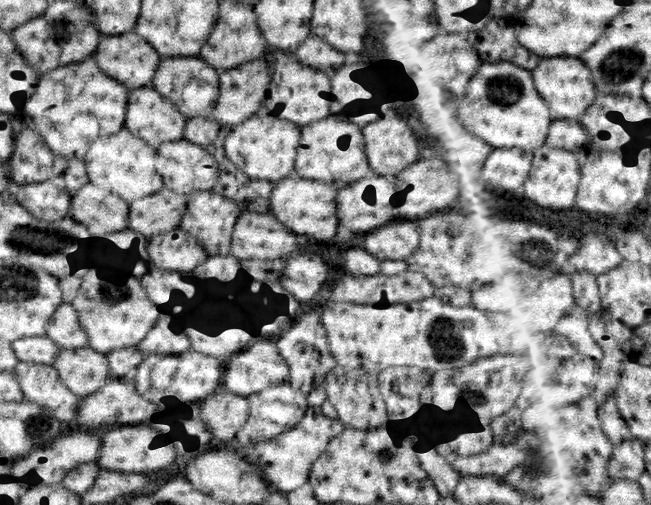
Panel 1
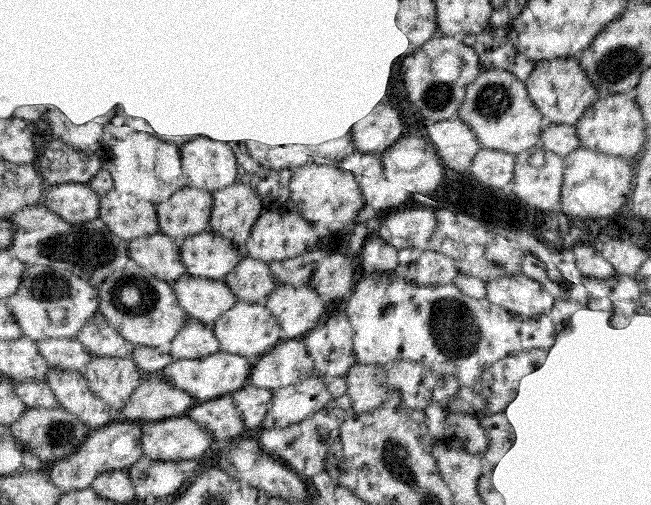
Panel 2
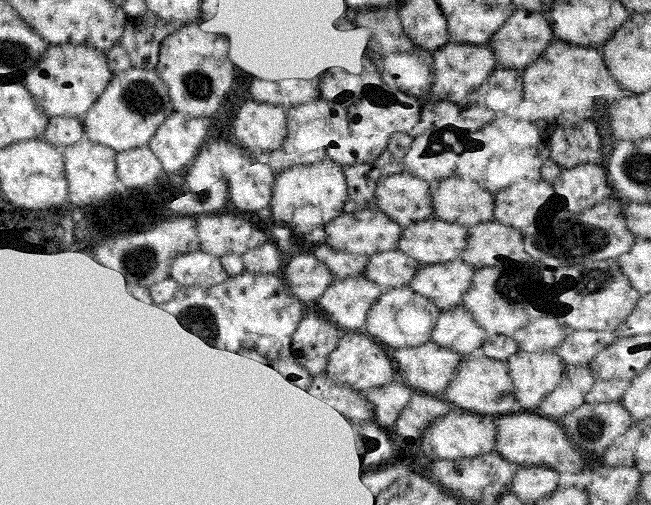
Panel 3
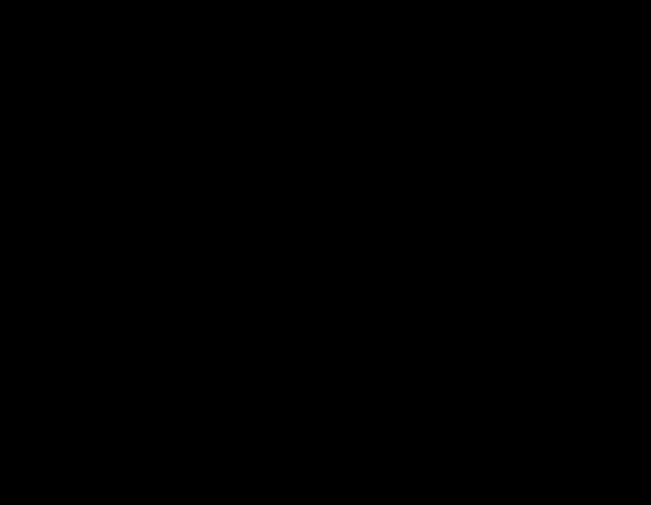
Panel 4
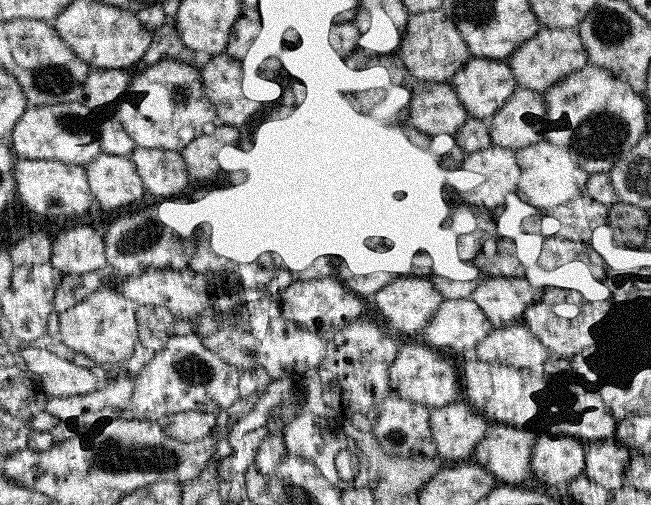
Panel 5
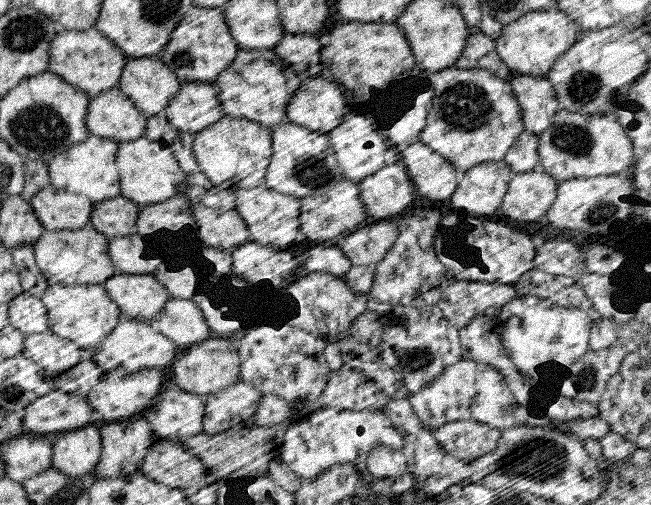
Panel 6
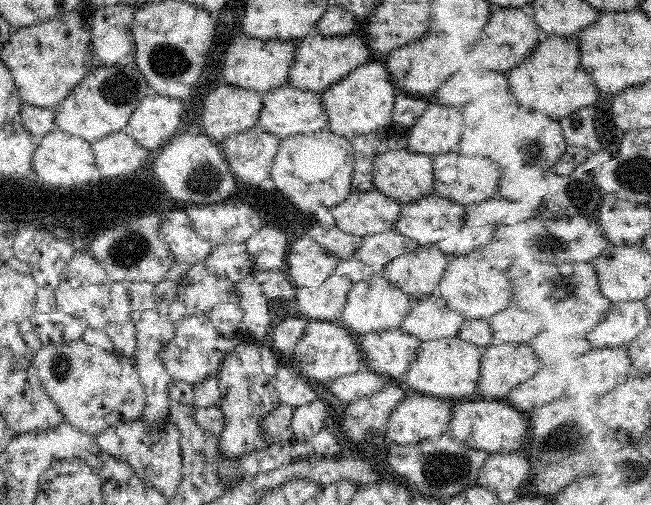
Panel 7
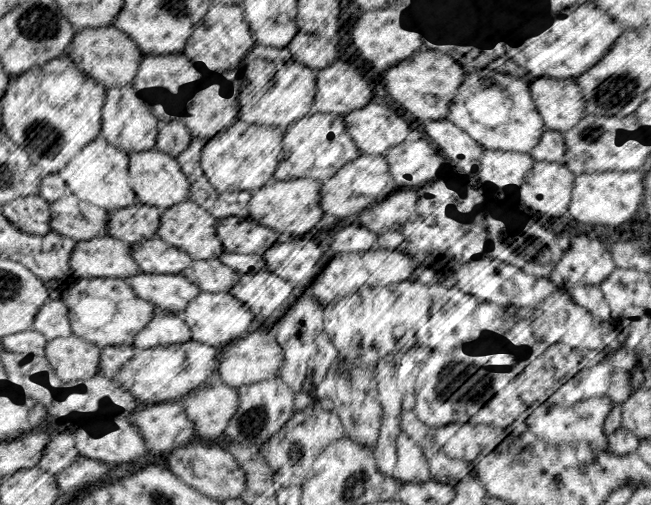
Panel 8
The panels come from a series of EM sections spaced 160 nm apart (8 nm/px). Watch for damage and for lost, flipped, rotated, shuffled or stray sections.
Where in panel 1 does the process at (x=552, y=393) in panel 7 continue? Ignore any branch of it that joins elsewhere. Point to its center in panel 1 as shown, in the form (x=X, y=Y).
(x=41, y=385)

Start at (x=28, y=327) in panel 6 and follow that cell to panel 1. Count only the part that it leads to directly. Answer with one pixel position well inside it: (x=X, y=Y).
(x=64, y=329)

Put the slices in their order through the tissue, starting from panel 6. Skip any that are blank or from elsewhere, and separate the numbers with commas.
6, 5, 8, 1, 2, 3, 7

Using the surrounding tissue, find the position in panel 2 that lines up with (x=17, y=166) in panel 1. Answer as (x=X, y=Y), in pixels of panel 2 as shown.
(x=37, y=175)

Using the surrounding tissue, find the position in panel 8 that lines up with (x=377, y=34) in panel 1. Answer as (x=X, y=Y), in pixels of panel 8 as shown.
(x=362, y=26)

